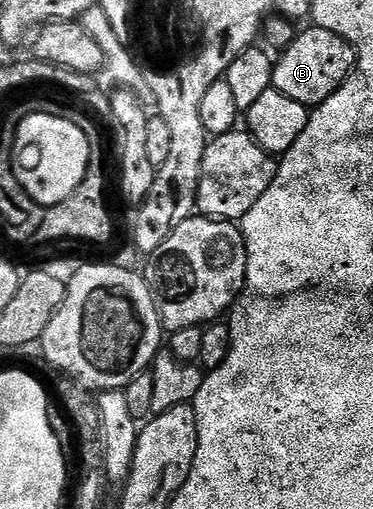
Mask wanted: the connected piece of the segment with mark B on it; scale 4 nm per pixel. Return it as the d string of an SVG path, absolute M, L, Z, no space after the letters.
M322 27L310 28L297 34L293 42L282 52L272 71L273 88L312 109L328 100L355 70L357 48L338 34Z

